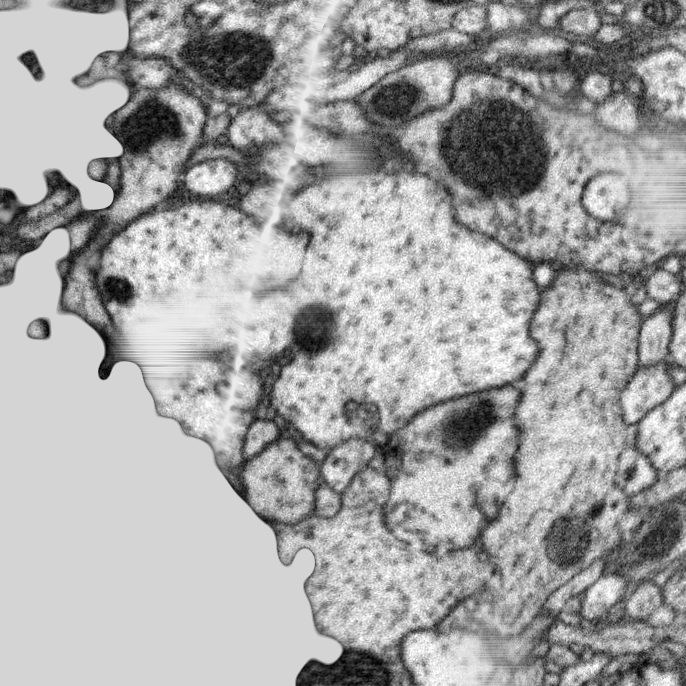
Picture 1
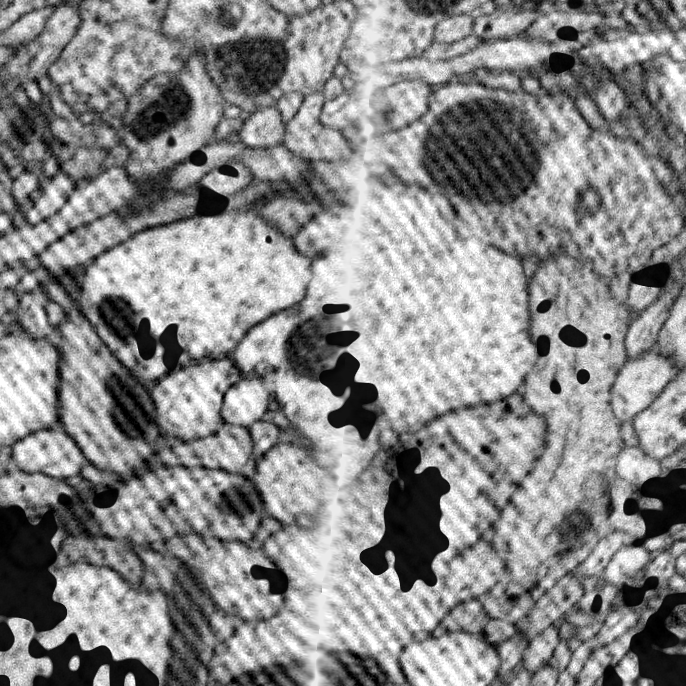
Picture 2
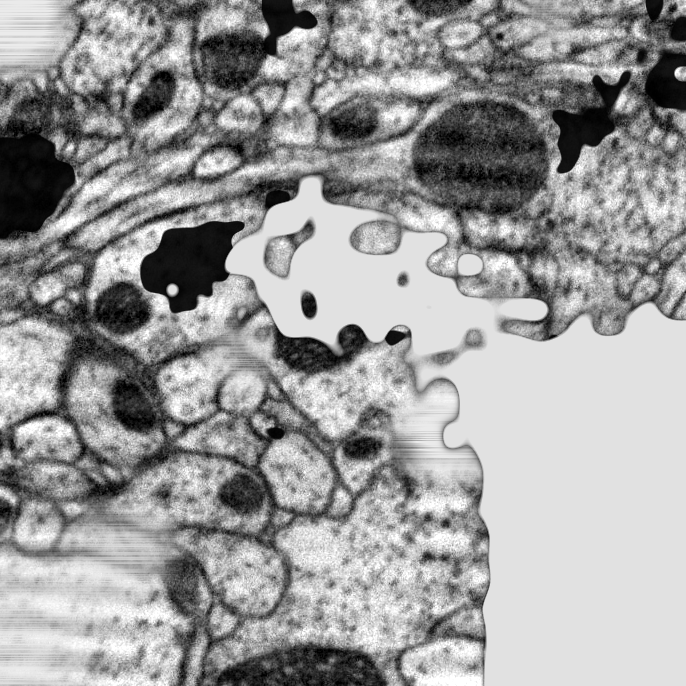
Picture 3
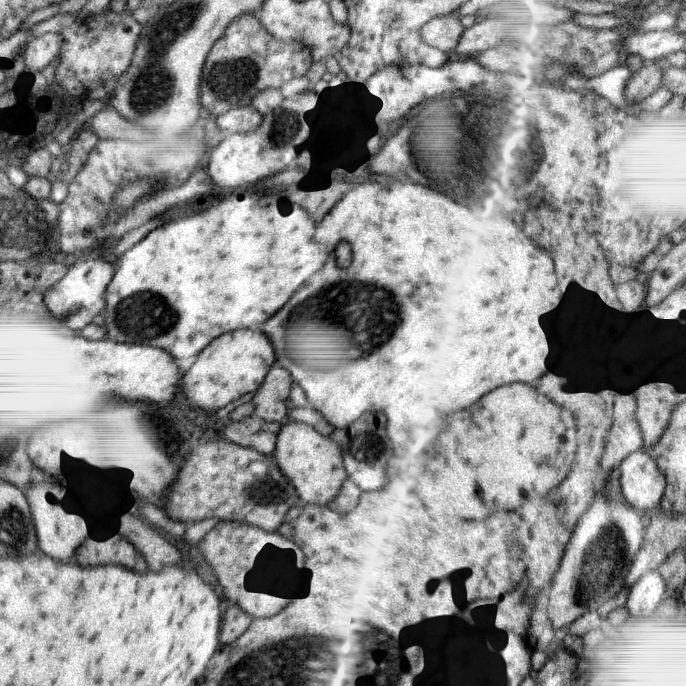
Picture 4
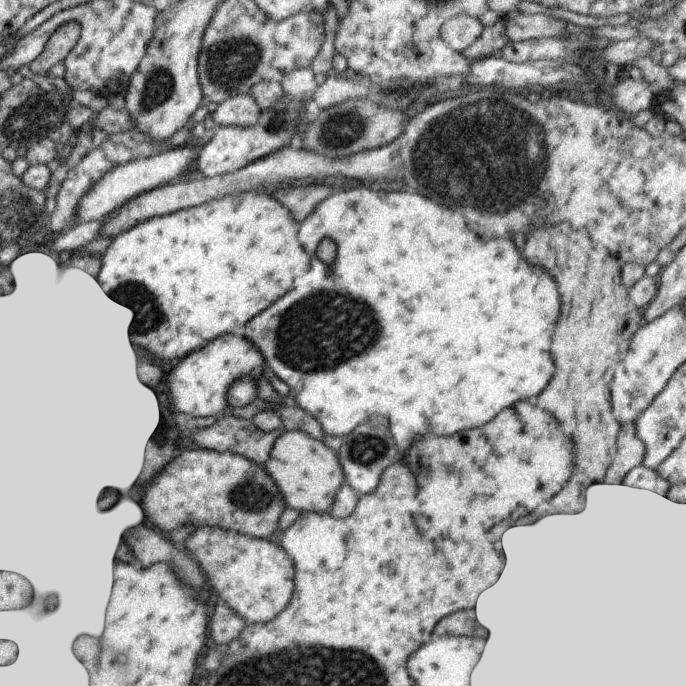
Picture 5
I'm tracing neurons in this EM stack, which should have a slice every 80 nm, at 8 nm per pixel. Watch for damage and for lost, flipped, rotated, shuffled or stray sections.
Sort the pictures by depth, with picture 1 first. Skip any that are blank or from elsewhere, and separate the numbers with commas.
1, 2, 3, 5, 4

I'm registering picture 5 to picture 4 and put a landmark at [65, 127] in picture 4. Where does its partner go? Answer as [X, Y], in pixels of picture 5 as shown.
[76, 119]

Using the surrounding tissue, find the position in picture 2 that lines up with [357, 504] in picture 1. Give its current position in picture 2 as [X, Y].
[356, 504]

